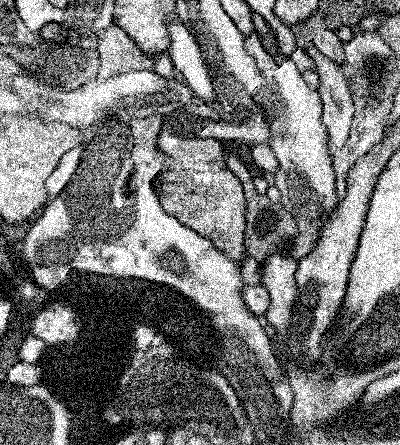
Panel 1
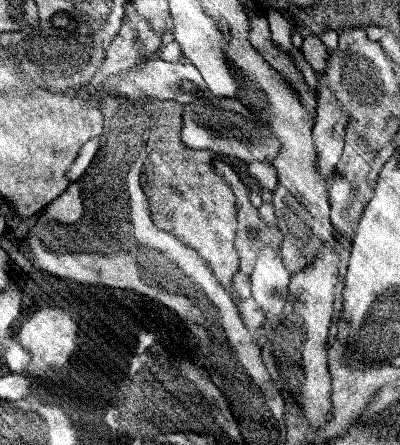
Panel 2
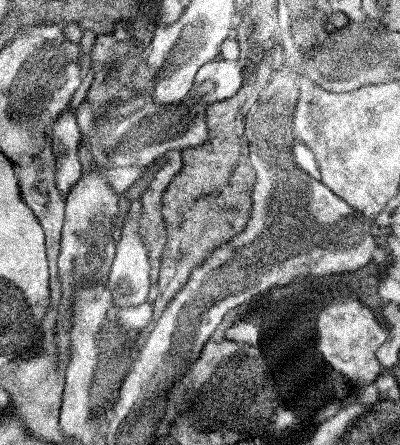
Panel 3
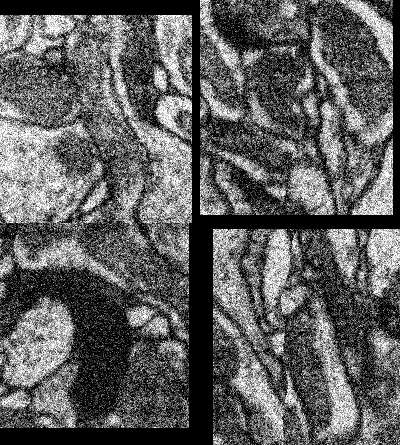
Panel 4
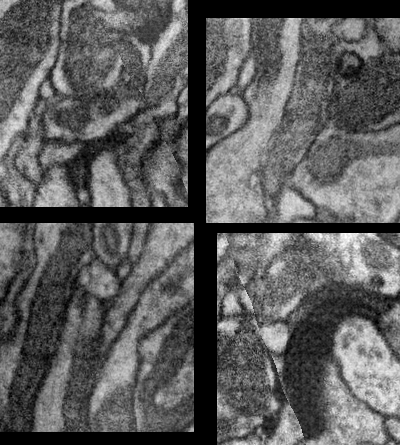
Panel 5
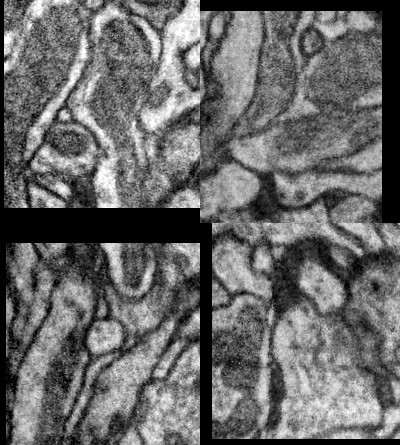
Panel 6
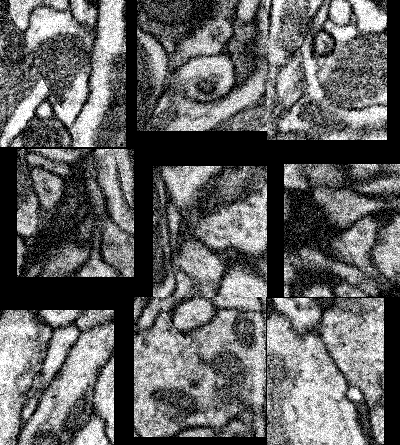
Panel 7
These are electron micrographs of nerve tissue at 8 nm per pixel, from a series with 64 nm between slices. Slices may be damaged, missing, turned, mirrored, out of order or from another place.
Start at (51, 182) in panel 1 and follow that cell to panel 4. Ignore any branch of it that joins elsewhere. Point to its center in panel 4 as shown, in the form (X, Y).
(103, 193)

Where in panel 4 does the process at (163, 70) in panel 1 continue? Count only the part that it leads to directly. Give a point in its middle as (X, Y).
(160, 76)

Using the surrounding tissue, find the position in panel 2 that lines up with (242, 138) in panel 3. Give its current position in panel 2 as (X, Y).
(157, 138)

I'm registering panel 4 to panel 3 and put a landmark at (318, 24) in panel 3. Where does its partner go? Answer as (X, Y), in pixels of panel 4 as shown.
(73, 58)

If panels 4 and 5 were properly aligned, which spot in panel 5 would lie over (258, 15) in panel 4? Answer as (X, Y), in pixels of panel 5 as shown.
(130, 6)

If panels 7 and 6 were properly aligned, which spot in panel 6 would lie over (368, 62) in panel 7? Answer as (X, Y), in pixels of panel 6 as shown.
(354, 63)

